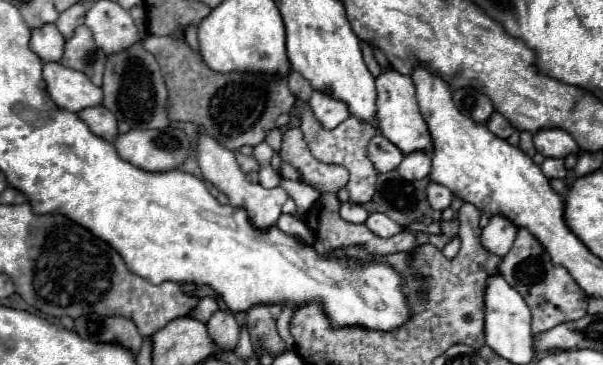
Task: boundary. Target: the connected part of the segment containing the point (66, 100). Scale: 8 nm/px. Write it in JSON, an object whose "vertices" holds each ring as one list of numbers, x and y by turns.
{"vertices":[[44,63,44,81,52,101,60,109,80,113,82,109,102,105,102,89,80,71,62,67,60,63]]}

